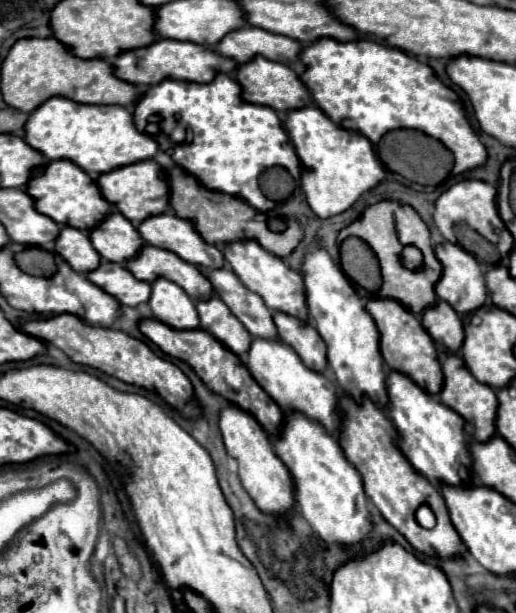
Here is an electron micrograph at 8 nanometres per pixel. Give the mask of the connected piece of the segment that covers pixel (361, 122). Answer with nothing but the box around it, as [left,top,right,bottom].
[300,37,488,175]

